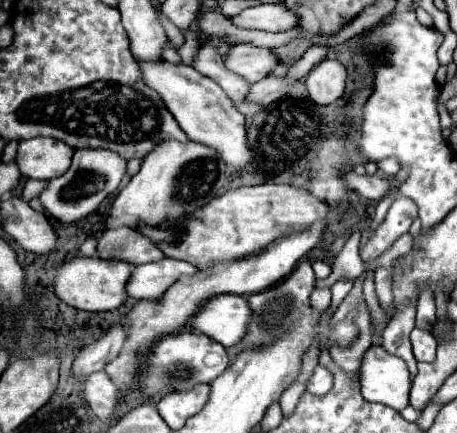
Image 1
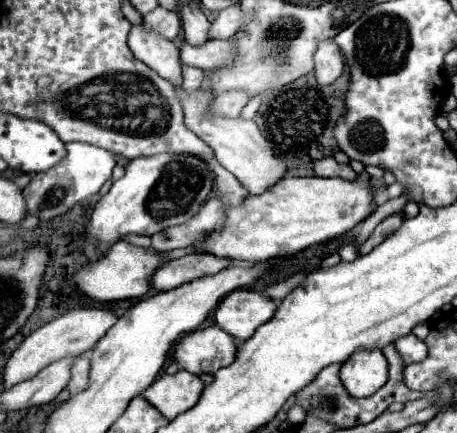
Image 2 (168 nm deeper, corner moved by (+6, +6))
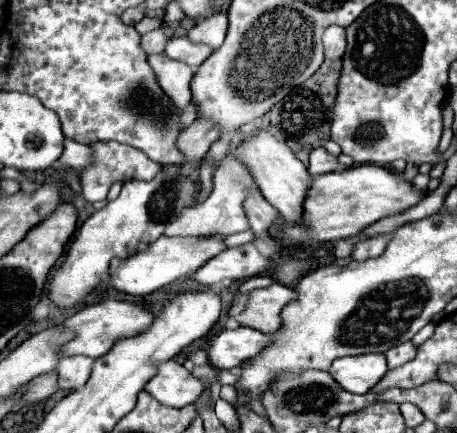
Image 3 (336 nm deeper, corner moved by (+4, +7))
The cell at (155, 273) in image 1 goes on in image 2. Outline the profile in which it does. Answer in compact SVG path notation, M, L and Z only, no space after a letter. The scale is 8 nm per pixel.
M192 253L176 261L168 261L160 265L152 277L150 277L150 289L154 291L168 291L174 289L186 281L218 273L220 269L228 267L232 261L214 257L214 255L204 255L204 253Z

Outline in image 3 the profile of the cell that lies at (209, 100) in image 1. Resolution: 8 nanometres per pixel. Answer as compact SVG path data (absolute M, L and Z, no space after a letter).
M256 130L256 134L250 136L236 150L236 158L250 168L250 172L252 172L254 180L258 182L264 198L274 208L278 208L282 218L286 222L302 226L304 224L304 218L302 218L302 214L304 214L304 200L306 200L306 192L310 190L312 176L310 176L308 168L294 156L294 152L290 152L290 148L286 144L282 144L280 140L270 136L270 132Z

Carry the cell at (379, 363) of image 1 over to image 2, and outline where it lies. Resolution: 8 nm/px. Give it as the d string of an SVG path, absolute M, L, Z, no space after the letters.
M356 349L340 369L344 387L352 397L370 397L388 381L388 361L380 349Z

